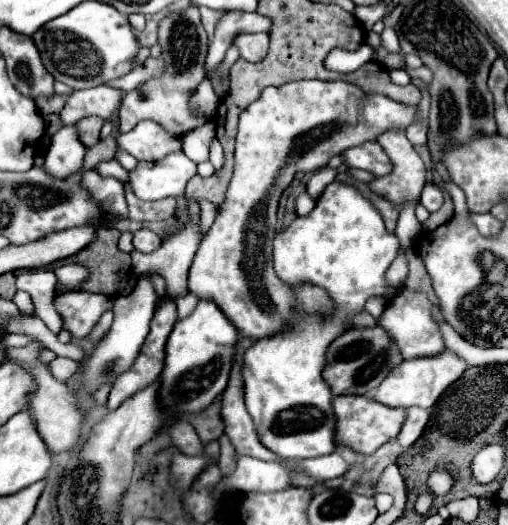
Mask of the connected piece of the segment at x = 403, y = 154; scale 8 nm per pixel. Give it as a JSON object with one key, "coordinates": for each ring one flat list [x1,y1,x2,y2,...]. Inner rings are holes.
{"coordinates":[[300,80,290,82,280,88,266,88,258,100,254,100,242,114,240,114,240,128,236,136,236,152,234,152,234,176,228,188,226,204,220,208,210,232,202,238,198,252,194,256,194,262,188,273,188,289,196,294,200,300,214,302,232,324,236,324,236,330,240,336,260,340,266,336,276,336,284,328,292,326,296,322,294,312,304,310,304,314,316,314,316,316,332,316,334,302,330,300,328,292,314,284,304,286,288,286,284,280,280,280,272,268,272,240,276,234,276,214,278,214,278,202,282,192,288,188,288,184,294,180,296,172,316,172,318,168,326,166,332,156,340,156,346,148,358,146,368,140,376,140,386,152,386,156,392,160,392,172,380,178,374,178,368,182,368,188,392,202,398,210,402,210,406,204,416,204,420,200,420,192,426,184,426,168,422,158,418,156,416,148,406,138,406,126,412,124,416,114,414,106,404,106,400,102,388,100,386,96,366,96,360,92,360,88,350,86,346,82,320,82,320,80]]}

